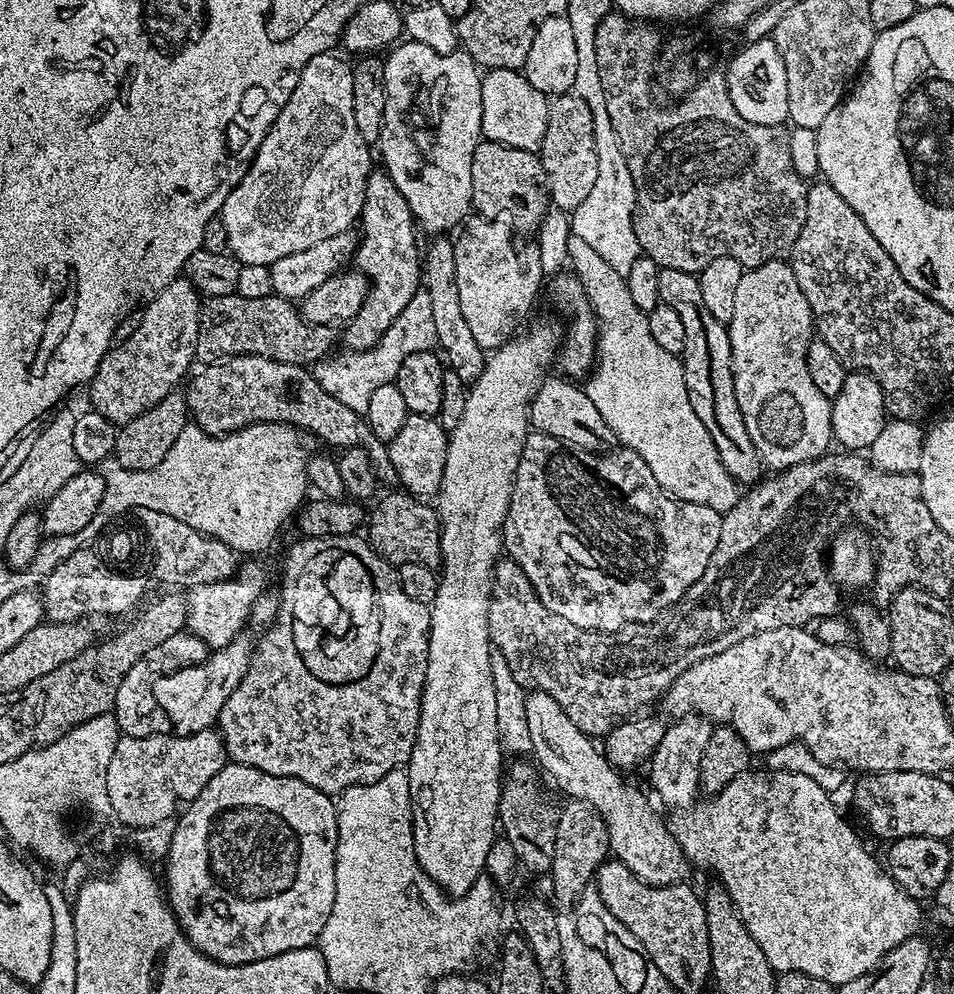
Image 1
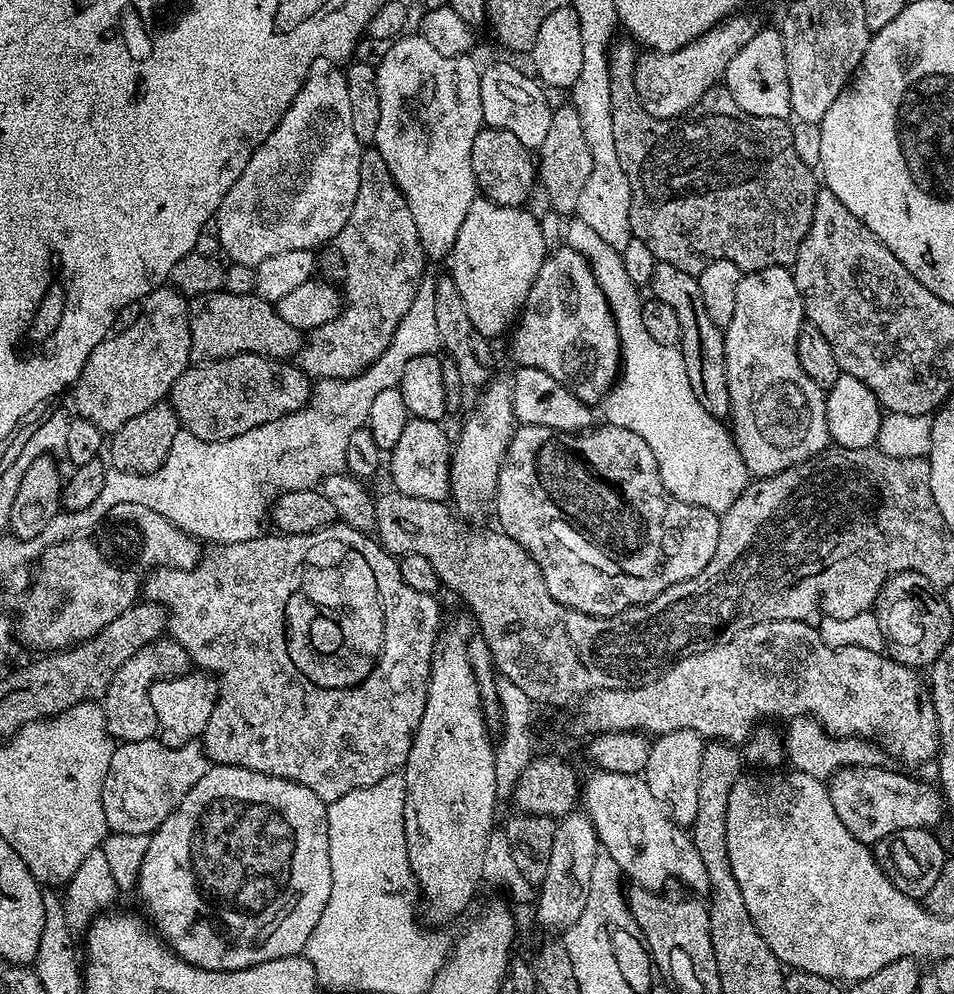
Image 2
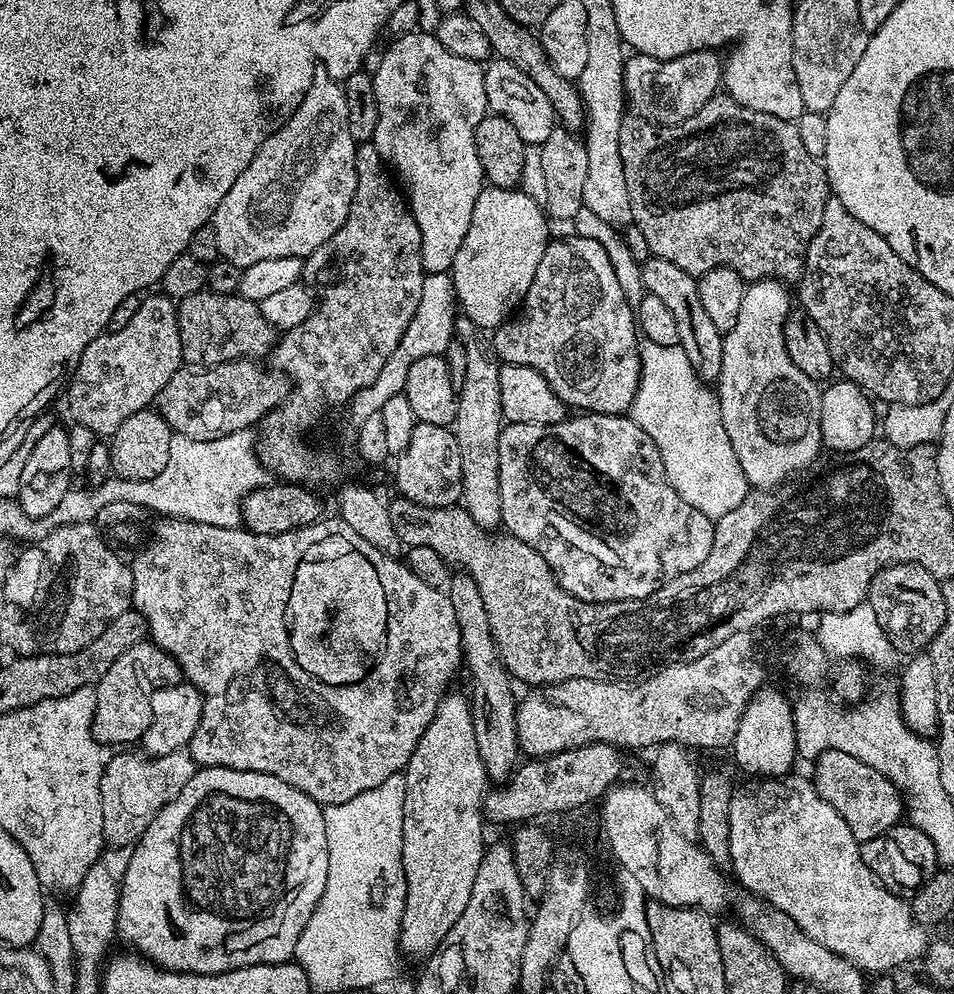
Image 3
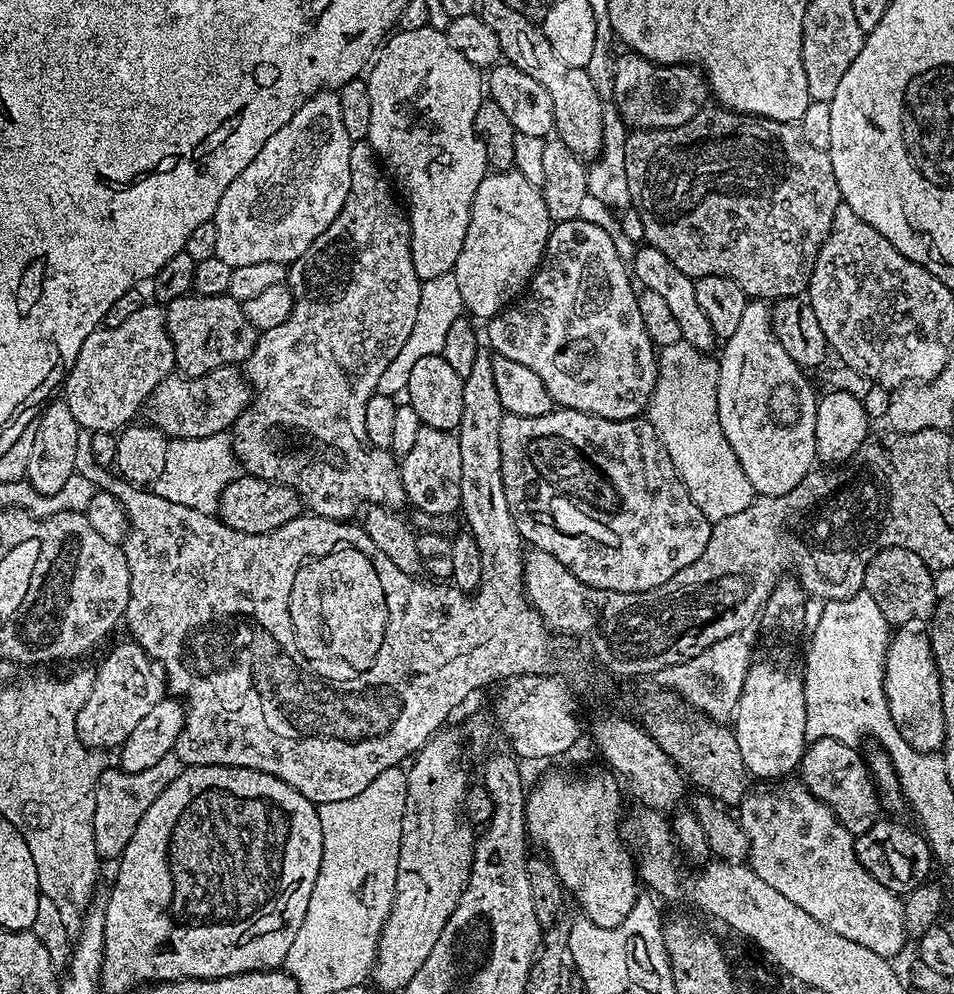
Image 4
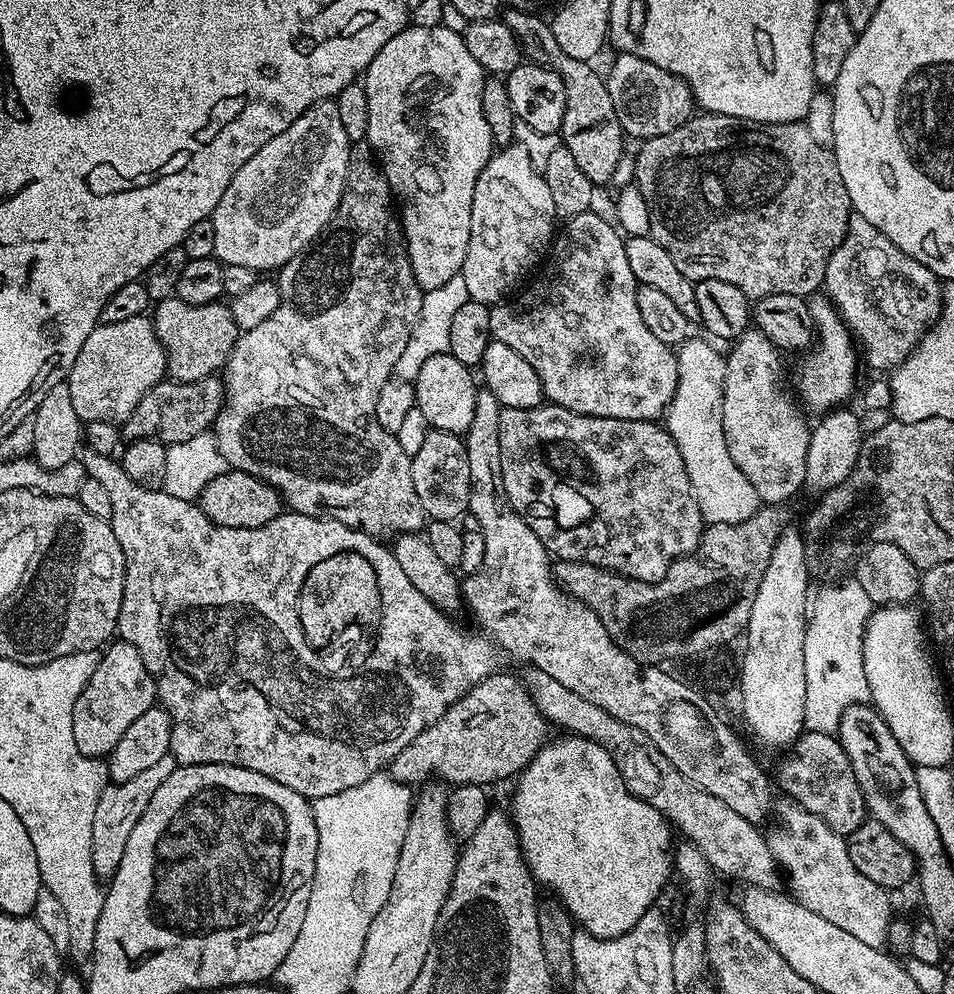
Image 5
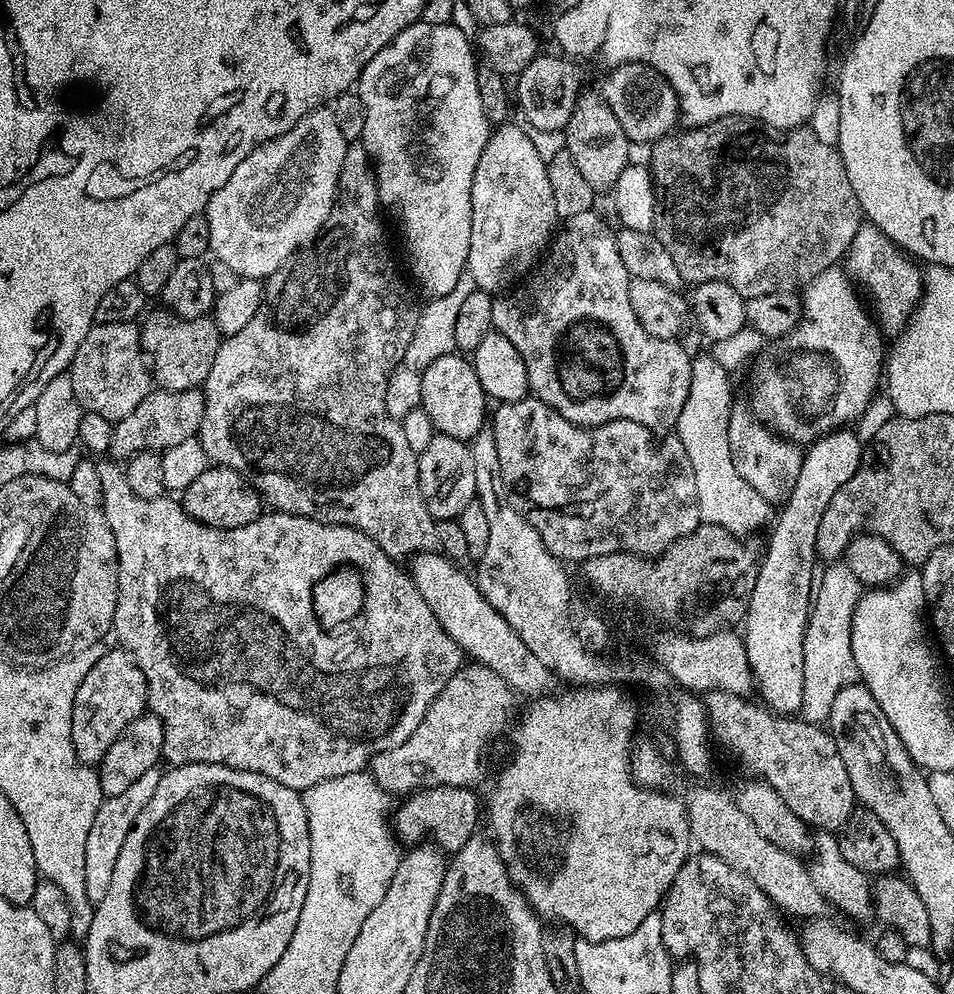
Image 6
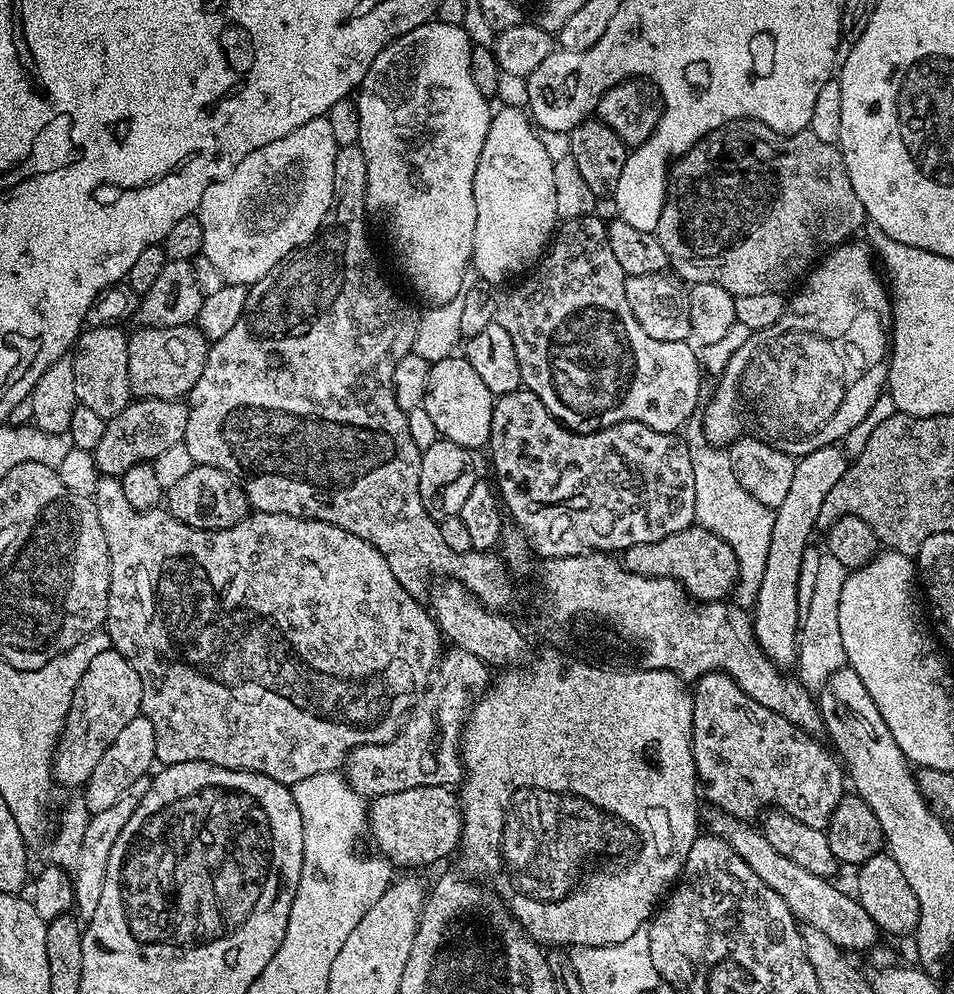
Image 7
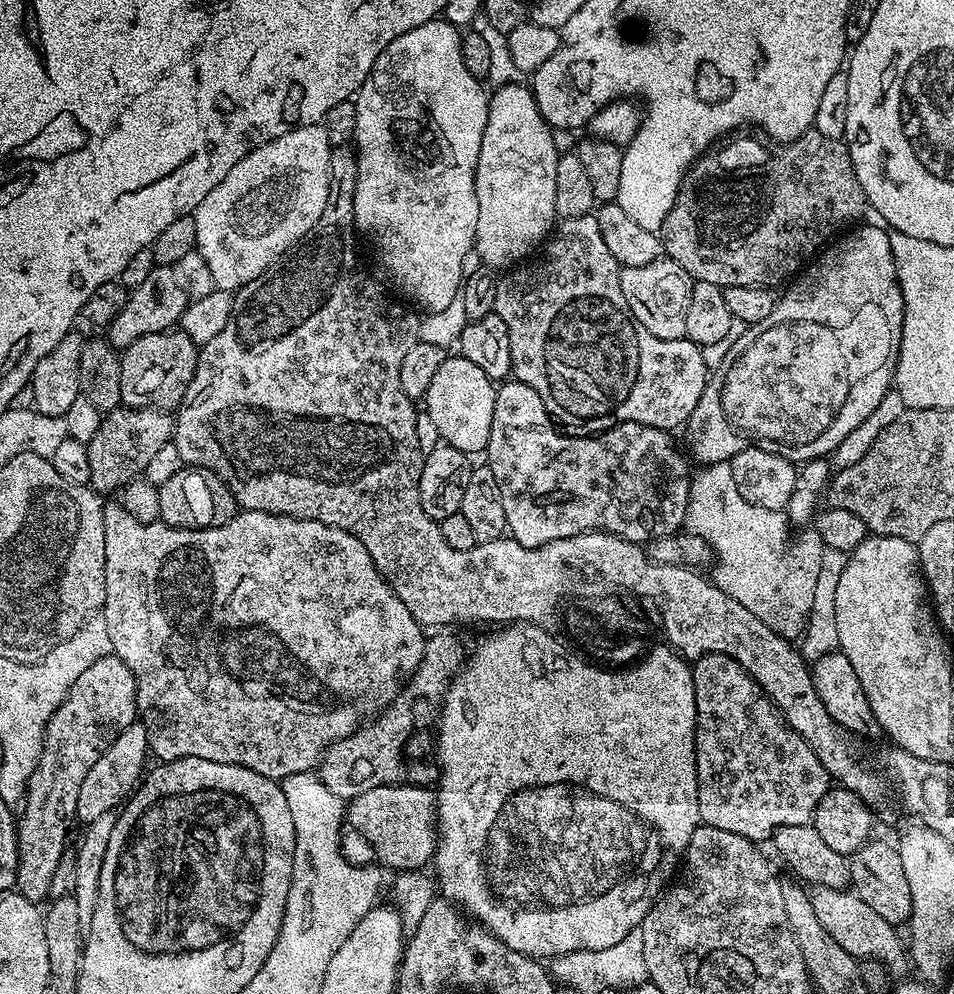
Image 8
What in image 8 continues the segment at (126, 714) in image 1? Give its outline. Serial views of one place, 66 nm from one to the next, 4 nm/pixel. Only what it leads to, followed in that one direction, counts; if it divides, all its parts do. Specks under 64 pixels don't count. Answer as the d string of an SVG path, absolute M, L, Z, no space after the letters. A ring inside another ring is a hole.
M113 654L106 658L98 658L94 666L89 666L75 679L58 710L54 710L54 714L44 725L44 746L40 750L34 774L28 779L28 786L24 790L24 799L16 825L18 870L15 891L21 896L33 902L49 899L54 870L57 869L59 859L69 843L68 831L76 820L78 790L82 790L82 781L85 780L86 774L90 774L94 762L98 762L98 758L102 758L102 754L110 750L114 738L118 738L118 734L122 734L126 726L137 723L137 720L134 674L130 674L130 666L126 666L126 662L122 662Z

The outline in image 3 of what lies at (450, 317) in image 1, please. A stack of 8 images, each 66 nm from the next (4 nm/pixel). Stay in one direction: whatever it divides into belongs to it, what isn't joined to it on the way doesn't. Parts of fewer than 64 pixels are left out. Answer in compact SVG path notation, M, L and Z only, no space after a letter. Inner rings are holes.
M457 315L454 336L466 352L466 376L456 397L456 417L450 425L458 438L462 454L462 507L485 530L500 528L502 521L502 494L498 474L498 438L506 421L502 410L502 390L498 390L498 374L501 359L486 339L485 333L476 327L466 315Z

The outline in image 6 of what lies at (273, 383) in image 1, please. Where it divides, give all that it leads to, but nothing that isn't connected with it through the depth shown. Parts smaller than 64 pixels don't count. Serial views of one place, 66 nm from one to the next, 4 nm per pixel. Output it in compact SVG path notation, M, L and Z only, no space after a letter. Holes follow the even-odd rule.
M200 388L181 392L151 390L130 414L113 423L107 455L117 462L124 462L142 452L163 454L170 446L178 446L178 442L191 440L199 433L203 413L204 393Z

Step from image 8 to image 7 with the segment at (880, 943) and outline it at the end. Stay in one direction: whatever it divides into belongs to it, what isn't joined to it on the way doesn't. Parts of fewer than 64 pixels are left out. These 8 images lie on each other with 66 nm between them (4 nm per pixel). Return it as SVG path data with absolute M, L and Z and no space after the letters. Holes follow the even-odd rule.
M708 810L708 813L705 811L702 820L705 826L707 824L707 831L711 835L723 838L754 870L754 874L757 874L758 878L766 882L790 906L797 921L826 934L832 942L846 952L851 952L850 950L866 952L878 942L880 934L878 926L861 906L857 897L842 892L832 885L827 877L811 874L810 870L803 869L798 862L783 857L774 846L770 846L763 831L755 825L738 820L719 810Z

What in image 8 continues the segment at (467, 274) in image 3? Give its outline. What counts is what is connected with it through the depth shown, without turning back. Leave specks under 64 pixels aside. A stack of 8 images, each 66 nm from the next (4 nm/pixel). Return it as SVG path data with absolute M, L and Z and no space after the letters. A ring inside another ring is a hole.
M504 84L495 93L491 93L488 102L488 117L486 118L486 130L482 134L482 146L478 150L478 162L476 163L476 197L478 198L478 226L476 227L476 242L474 245L475 255L480 255L485 265L493 270L508 270L519 265L525 258L533 255L532 247L543 245L547 241L558 217L554 210L554 174L558 170L558 162L561 153L556 152L556 140L553 129L544 121L538 110L538 102L532 96L531 87L524 84Z

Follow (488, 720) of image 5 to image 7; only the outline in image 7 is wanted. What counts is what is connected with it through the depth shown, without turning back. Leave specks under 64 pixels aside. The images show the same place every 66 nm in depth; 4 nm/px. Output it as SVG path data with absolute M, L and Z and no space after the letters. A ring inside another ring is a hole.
M452 646L447 649L440 657L440 663L437 664L435 673L427 688L423 689L419 693L418 699L415 704L412 705L411 712L408 713L406 719L403 721L400 733L393 738L389 744L363 744L357 748L353 748L349 754L347 760L342 765L342 775L347 780L349 786L356 792L359 792L361 796L365 798L375 798L382 794L394 794L398 790L414 790L418 786L456 786L464 779L464 761L460 758L460 734L464 730L464 721L466 719L466 704L464 708L464 699L468 695L472 695L472 698L479 697L483 693L484 689L489 687L490 684L490 672L489 665L480 660L474 654L470 654L466 650Z

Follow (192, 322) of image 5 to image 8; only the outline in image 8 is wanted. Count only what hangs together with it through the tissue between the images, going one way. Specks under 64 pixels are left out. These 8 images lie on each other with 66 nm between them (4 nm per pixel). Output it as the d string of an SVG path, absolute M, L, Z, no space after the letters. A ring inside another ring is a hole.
M182 330L146 334L119 353L120 398L129 408L175 410L196 369L198 345Z

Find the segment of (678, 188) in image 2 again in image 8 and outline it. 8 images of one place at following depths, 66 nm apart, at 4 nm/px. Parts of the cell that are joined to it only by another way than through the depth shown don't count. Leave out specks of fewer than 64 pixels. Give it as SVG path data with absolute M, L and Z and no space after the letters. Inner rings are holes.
M810 130L796 140L780 142L772 146L776 148L767 148L763 144L763 142L765 143L763 139L760 139L761 141L755 140L752 136L744 135L748 134L733 135L727 141L729 144L725 148L717 147L715 151L709 150L703 156L697 158L695 164L684 175L684 180L680 184L680 192L674 198L674 206L670 206L670 214L666 214L666 218L658 229L658 235L662 241L662 248L667 259L678 262L678 266L682 266L682 270L686 270L686 274L693 281L710 282L718 285L720 289L726 289L730 286L754 286L755 288L775 289L776 284L782 283L783 280L789 279L788 281L791 281L833 237L843 233L845 229L855 225L861 219L859 216L866 212L864 191L854 174L854 166L850 162L848 146L843 140L826 138L826 134L818 134L815 130Z

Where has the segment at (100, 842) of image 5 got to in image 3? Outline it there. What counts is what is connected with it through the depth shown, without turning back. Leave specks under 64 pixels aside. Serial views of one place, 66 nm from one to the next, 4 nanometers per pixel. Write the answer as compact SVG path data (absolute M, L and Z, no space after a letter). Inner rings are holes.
M132 750L117 751L110 758L100 783L102 834L104 835L105 845L111 847L135 845L146 830L146 826L150 826L150 822L154 822L158 810L162 810L162 806L169 804L182 790L182 786L186 786L186 782L190 782L190 778L196 773L197 767L191 754L186 750L174 754L162 754L161 756L145 756L143 754L135 756Z

